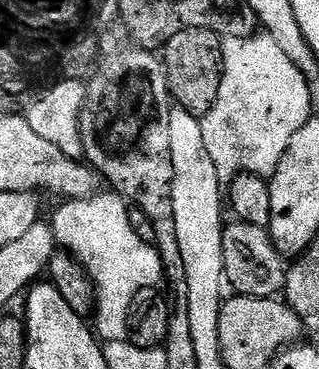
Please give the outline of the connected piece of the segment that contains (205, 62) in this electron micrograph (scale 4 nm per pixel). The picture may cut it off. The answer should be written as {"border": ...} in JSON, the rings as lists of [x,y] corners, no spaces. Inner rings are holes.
{"border":[[[182,30],[164,44],[162,63],[168,79],[168,92],[173,101],[190,114],[201,118],[205,116],[218,98],[220,83],[225,75],[222,37],[210,30]]]}

